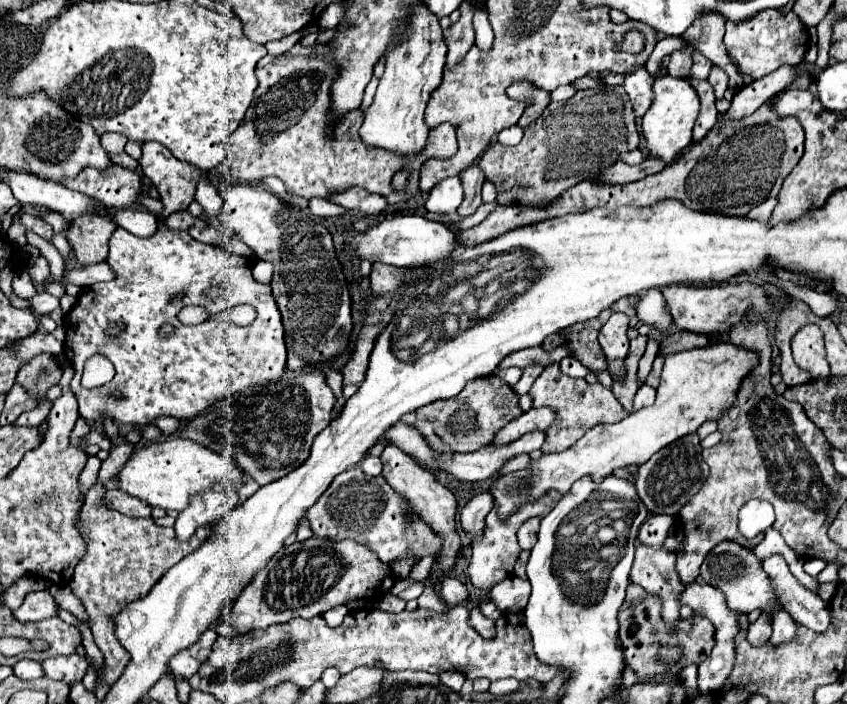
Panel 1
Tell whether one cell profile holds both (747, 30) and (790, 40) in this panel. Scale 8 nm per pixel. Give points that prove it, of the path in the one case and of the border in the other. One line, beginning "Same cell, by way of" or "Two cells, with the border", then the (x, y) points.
Same cell, by way of (761, 55), (782, 48)

